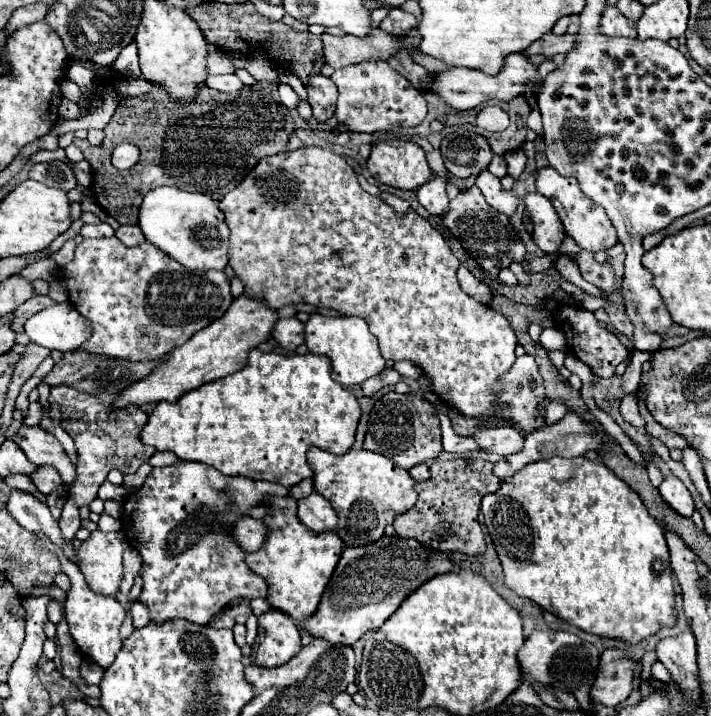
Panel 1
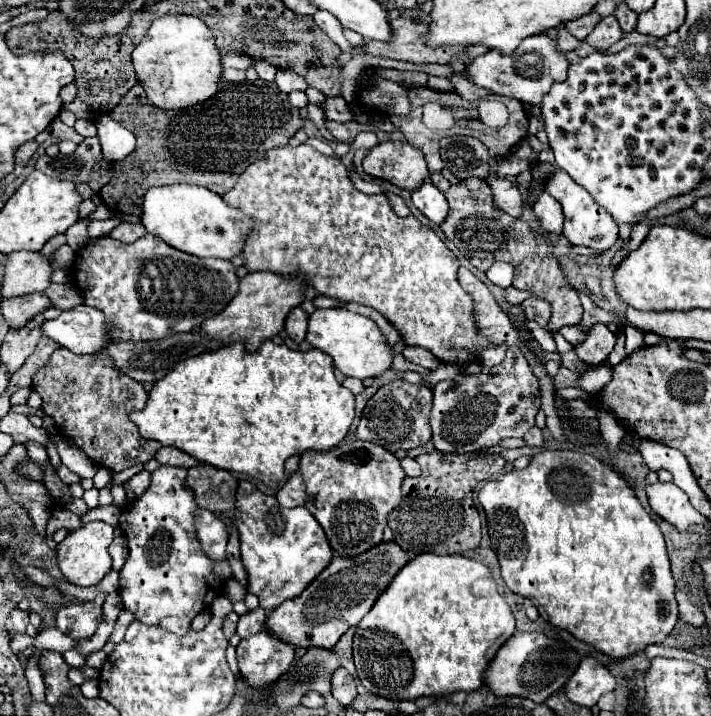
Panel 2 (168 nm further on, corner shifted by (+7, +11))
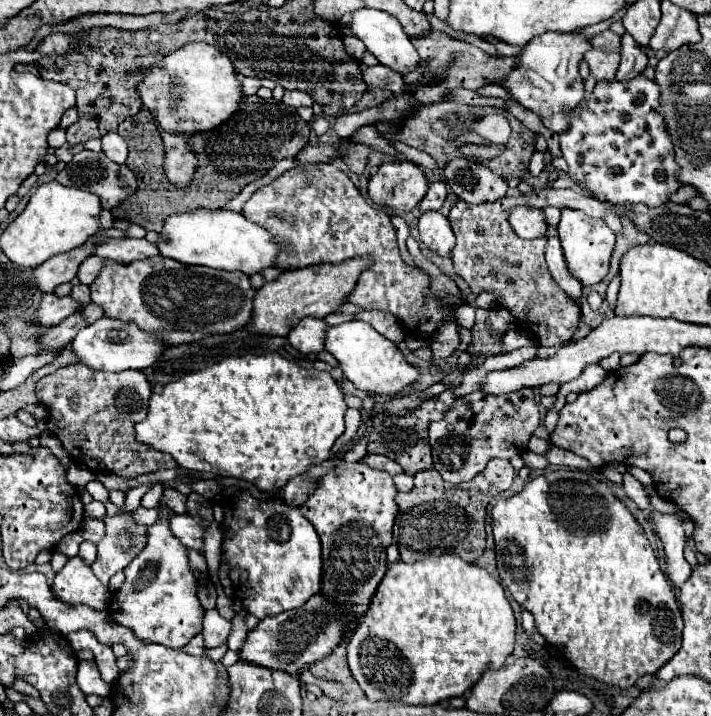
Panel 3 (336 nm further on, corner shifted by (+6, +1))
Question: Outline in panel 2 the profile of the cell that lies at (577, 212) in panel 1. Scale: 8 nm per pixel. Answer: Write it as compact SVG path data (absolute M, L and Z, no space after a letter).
M557 170L551 180L547 182L545 190L563 206L563 214L565 214L565 224L563 224L563 236L571 242L571 244L579 244L579 246L589 246L593 248L597 254L609 250L617 238L619 238L619 230L615 220L605 212L605 208L601 208L591 196L589 192L585 192L577 182L573 182L573 178L563 172Z

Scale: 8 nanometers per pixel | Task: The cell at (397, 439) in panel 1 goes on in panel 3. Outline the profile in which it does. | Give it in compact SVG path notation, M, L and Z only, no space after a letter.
M424 400L404 416L386 414L386 412L372 416L372 428L368 434L368 452L384 454L384 456L396 460L404 468L406 474L416 474L418 470L430 468L432 454L430 454L430 444L428 444L428 424L442 418L444 412L446 412L446 406L442 402Z

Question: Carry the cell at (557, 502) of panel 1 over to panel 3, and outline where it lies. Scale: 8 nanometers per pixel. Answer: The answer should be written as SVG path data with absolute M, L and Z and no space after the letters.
M552 470L546 472L542 476L532 478L522 492L516 492L508 498L500 498L496 500L496 504L490 510L492 516L492 530L494 530L494 542L496 542L496 562L498 562L498 572L500 572L500 582L502 586L512 594L512 598L526 608L534 620L536 620L536 630L554 646L558 646L564 656L574 664L576 670L584 672L586 676L592 676L600 682L612 684L612 686L620 686L620 688L628 688L632 686L638 678L642 678L644 674L656 674L678 650L682 644L682 610L680 604L672 592L670 580L666 580L666 576L660 570L658 558L642 530L642 526L636 522L636 518L632 516L632 512L624 506L624 502L620 502L612 488L594 478L592 474L584 472L584 470Z

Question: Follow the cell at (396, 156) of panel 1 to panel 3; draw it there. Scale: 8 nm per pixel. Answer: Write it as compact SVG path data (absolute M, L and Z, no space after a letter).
M384 162L376 174L370 176L368 196L380 204L390 206L396 212L414 210L428 190L428 178L422 166L414 162Z

